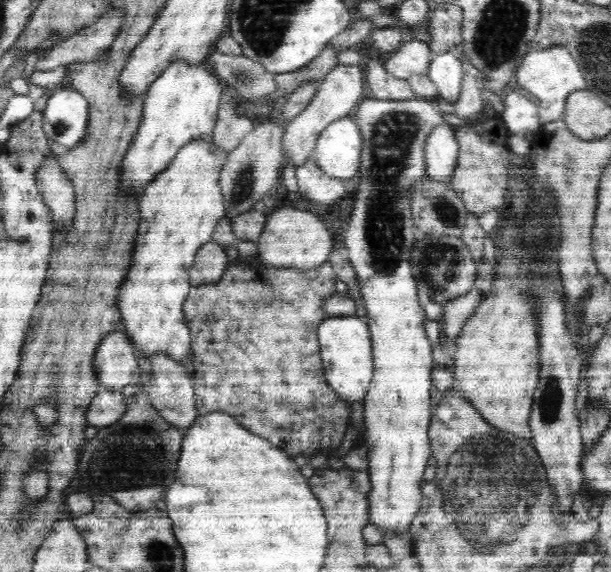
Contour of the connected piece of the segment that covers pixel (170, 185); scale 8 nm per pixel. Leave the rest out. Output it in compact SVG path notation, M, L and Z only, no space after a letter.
M193 139L191 143L179 149L177 155L171 159L169 167L145 185L146 190L140 194L140 224L132 255L133 261L123 283L118 287L117 294L117 307L124 323L124 332L132 341L138 357L150 359L157 353L164 353L175 361L187 362L191 356L191 330L181 307L191 289L188 270L194 264L195 255L204 243L211 241L215 225L225 216L219 178L227 156L228 153L214 142Z

